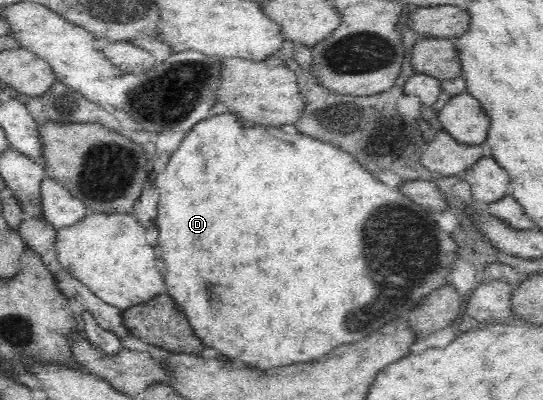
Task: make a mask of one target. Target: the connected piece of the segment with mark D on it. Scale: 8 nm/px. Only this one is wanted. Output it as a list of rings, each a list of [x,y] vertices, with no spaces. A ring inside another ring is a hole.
[[[224,113],[200,121],[198,125],[189,129],[188,137],[184,138],[169,159],[170,163],[165,166],[166,171],[157,175],[156,179],[156,189],[160,191],[156,219],[160,233],[158,247],[162,249],[162,261],[166,263],[164,279],[168,287],[167,294],[192,323],[192,329],[196,337],[202,341],[202,345],[214,347],[230,359],[238,357],[246,365],[256,367],[256,371],[262,372],[292,363],[311,362],[312,359],[318,359],[330,349],[334,349],[336,345],[364,340],[389,322],[397,318],[406,319],[406,315],[412,312],[416,305],[420,305],[424,295],[432,293],[434,289],[446,283],[452,270],[457,249],[452,233],[442,230],[429,215],[430,212],[378,182],[375,174],[365,170],[354,156],[328,142],[316,141],[310,136],[304,137],[300,132],[289,134],[274,126],[267,128],[258,124],[244,125],[240,120],[236,120],[232,113]]]

